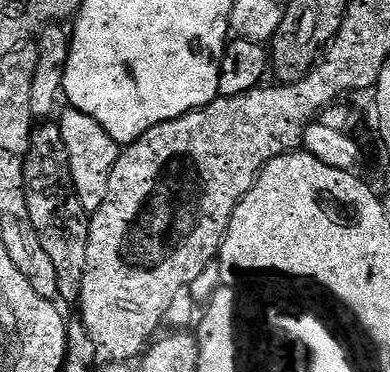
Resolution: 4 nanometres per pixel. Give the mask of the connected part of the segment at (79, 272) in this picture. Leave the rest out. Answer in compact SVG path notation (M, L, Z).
M44 121L33 130L23 161L26 209L30 209L34 233L38 233L38 241L42 241L42 249L50 253L50 261L58 273L59 298L75 304L82 293L82 277L88 268L86 249L90 215L82 201L78 201L74 189L70 177L70 153L66 153L66 141L62 141L59 122Z

